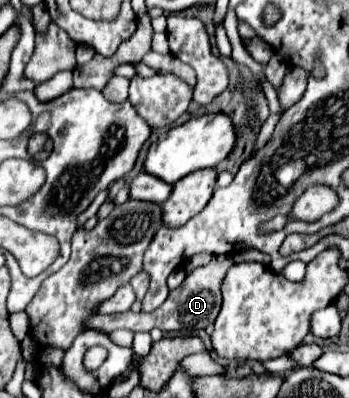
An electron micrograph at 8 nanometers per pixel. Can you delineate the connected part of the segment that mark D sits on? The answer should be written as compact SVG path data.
M218 255L212 257L212 261L204 267L194 269L184 283L170 291L168 299L152 313L118 313L118 315L94 315L90 319L84 321L84 329L96 329L102 333L110 333L116 329L130 329L130 331L150 331L154 327L162 329L162 331L196 331L196 329L204 329L210 323L216 321L218 313L220 313L220 305L222 305L222 295L220 295L220 283L226 275L226 271L234 265L234 259L230 255Z

